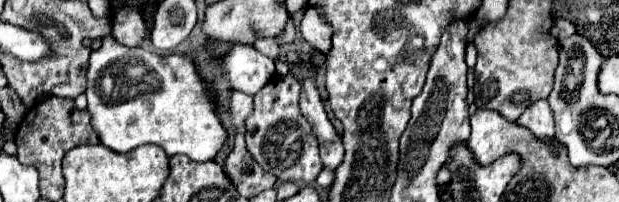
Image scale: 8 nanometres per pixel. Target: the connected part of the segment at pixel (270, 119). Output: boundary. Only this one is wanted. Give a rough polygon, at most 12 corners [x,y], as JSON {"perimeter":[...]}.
{"perimeter":[[293,74],[255,94],[249,154],[283,182],[313,182],[319,142]]}

